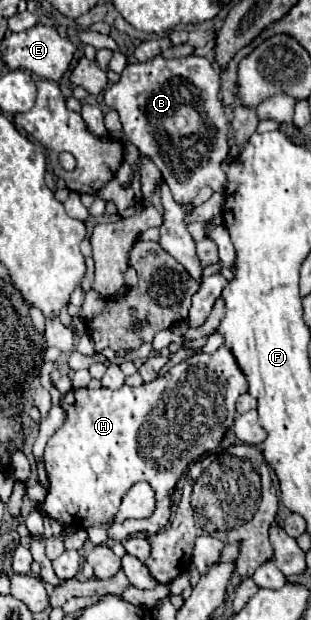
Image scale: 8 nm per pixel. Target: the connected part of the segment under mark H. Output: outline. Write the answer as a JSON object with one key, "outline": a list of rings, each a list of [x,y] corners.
{"outline":[[[221,345],[215,353],[199,353],[193,355],[179,365],[175,365],[167,375],[157,377],[151,383],[143,383],[141,387],[123,385],[119,389],[89,389],[79,387],[67,391],[61,399],[61,409],[65,411],[65,423],[55,431],[45,447],[45,469],[49,477],[49,491],[45,497],[45,513],[65,527],[89,529],[93,525],[111,521],[119,509],[121,497],[127,489],[137,481],[147,481],[157,493],[157,509],[149,519],[129,519],[129,525],[107,525],[109,537],[113,541],[129,539],[137,533],[155,535],[169,523],[171,503],[175,485],[181,473],[205,455],[209,449],[215,449],[223,439],[225,431],[233,425],[235,419],[235,401],[239,395],[247,391],[247,379],[239,369],[231,349]]]}

